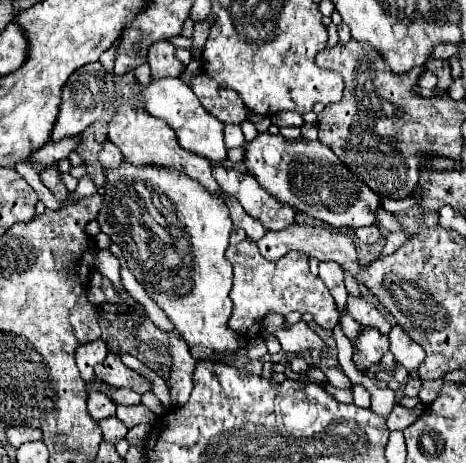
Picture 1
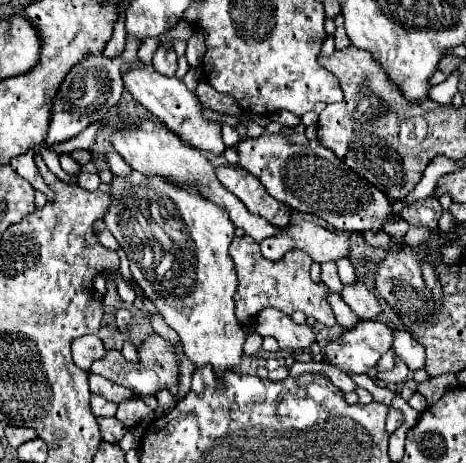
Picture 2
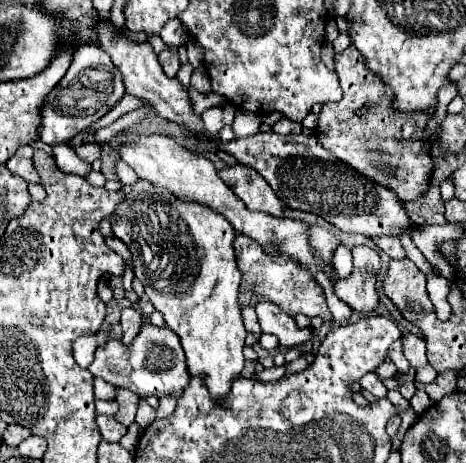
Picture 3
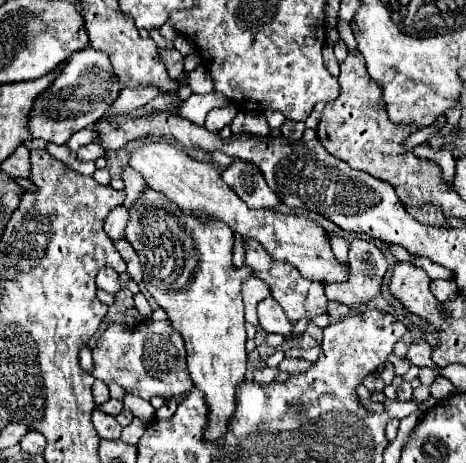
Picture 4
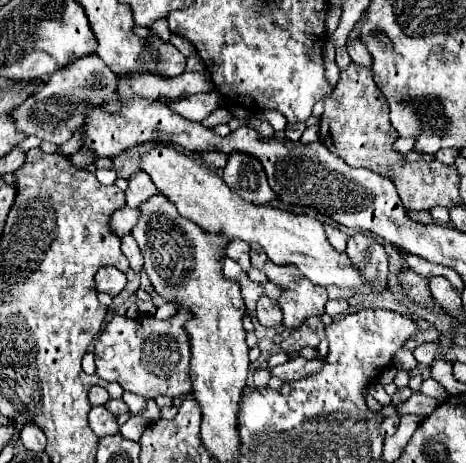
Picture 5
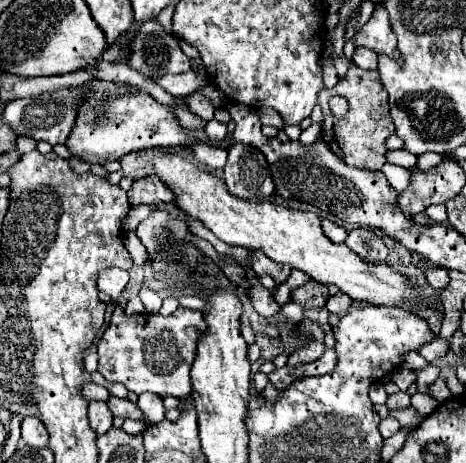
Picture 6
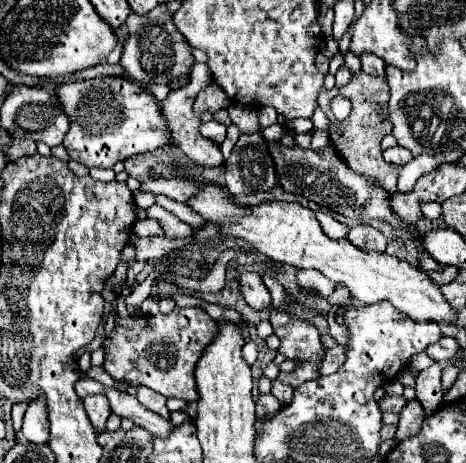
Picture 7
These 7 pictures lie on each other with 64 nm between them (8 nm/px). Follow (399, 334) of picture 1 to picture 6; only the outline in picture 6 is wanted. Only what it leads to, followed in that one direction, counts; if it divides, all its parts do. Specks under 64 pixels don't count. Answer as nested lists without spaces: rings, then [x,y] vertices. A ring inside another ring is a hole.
[[[434,338],[432,342],[424,344],[418,352],[420,352],[428,362],[432,362],[432,360],[436,360],[436,358],[444,358],[448,350],[450,350],[448,340],[444,340],[444,338]]]

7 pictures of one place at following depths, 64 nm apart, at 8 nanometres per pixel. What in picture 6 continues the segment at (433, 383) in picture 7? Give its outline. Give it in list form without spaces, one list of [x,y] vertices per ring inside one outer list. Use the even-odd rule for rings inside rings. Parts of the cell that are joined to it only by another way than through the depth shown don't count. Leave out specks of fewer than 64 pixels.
[[[429,364],[417,374],[418,392],[429,395],[428,388],[440,374],[440,368]]]

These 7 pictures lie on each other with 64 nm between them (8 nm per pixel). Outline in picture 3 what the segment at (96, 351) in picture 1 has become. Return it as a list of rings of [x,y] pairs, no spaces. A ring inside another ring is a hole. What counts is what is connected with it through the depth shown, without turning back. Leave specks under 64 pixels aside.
[[[84,336],[84,338],[78,338],[74,342],[74,360],[80,368],[88,368],[92,364],[92,358],[94,358],[94,350],[96,350],[96,340],[94,336]]]

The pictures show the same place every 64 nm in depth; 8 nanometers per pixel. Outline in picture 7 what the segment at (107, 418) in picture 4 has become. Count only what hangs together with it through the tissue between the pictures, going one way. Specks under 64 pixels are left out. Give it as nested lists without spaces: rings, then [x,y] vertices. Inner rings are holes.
[[[104,394],[86,396],[86,398],[84,398],[84,408],[86,408],[86,414],[88,414],[92,426],[94,426],[96,430],[104,430],[106,420],[108,420],[108,416],[110,416],[108,398],[106,398]]]

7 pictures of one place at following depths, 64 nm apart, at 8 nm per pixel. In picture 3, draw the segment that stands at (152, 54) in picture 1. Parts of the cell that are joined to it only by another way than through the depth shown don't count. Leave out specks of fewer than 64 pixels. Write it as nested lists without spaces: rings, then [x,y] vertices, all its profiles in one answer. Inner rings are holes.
[[[164,50],[158,54],[158,58],[160,58],[160,64],[162,64],[166,76],[170,76],[170,72],[178,72],[178,52]]]

